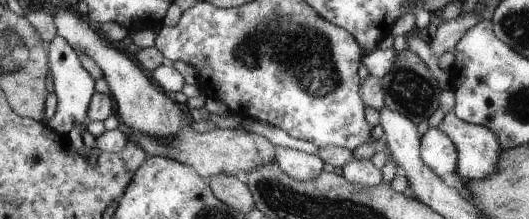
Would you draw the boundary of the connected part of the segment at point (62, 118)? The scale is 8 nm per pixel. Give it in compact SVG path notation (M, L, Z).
M55 35L49 44L51 58L51 78L52 90L57 96L58 105L55 116L49 120L48 126L59 134L68 134L68 132L77 124L85 124L88 121L90 102L94 98L95 80L91 74L84 68L74 47L62 36Z

